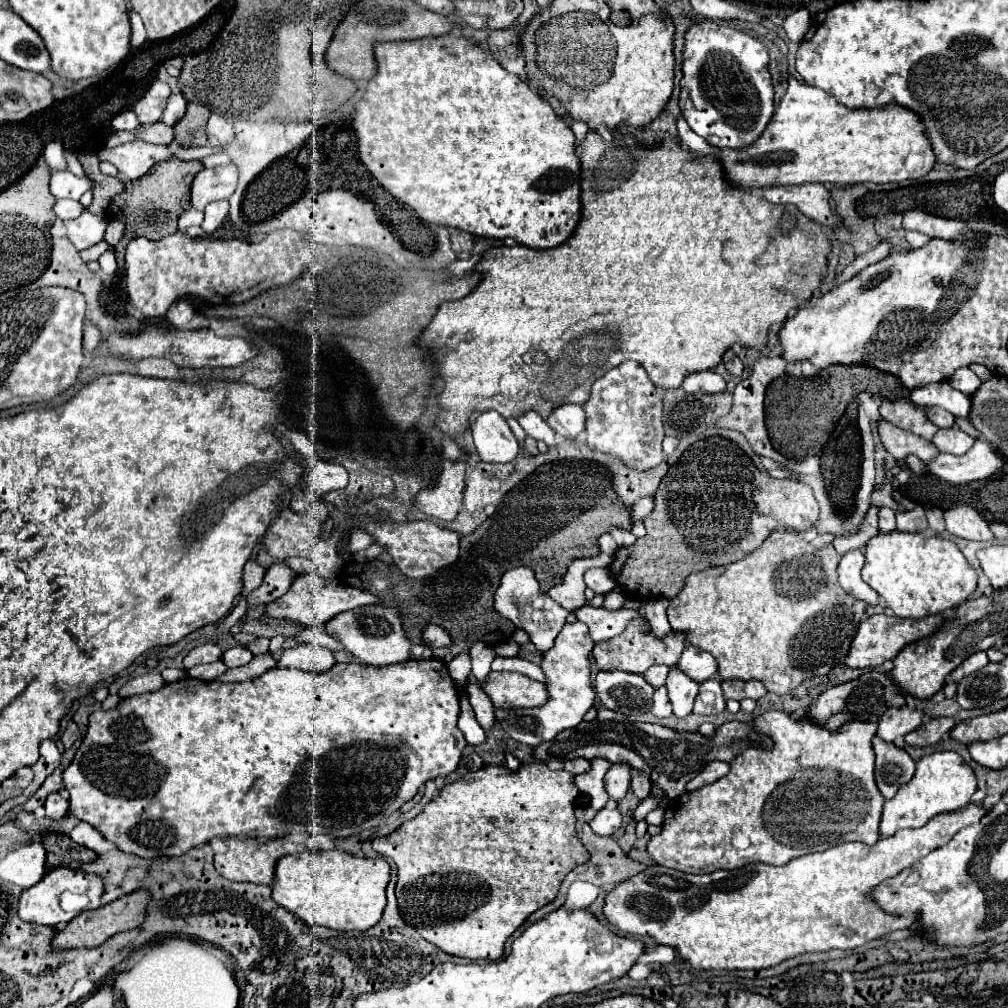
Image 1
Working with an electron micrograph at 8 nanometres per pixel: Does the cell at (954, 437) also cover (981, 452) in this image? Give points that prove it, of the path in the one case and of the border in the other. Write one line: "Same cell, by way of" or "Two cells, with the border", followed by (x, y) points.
Two cells, with the border (941, 452), (951, 453), (959, 456), (964, 455), (964, 453), (967, 453), (972, 448), (972, 445), (975, 445), (975, 440)

